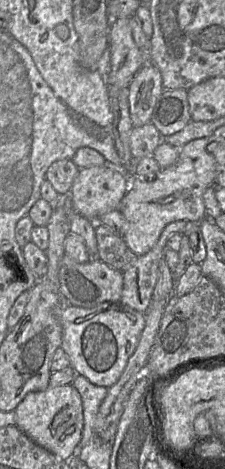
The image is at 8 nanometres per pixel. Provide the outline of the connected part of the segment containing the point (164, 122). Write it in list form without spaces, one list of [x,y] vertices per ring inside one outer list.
[[[164,89],[151,117],[162,136],[173,135],[191,121],[186,89]]]

